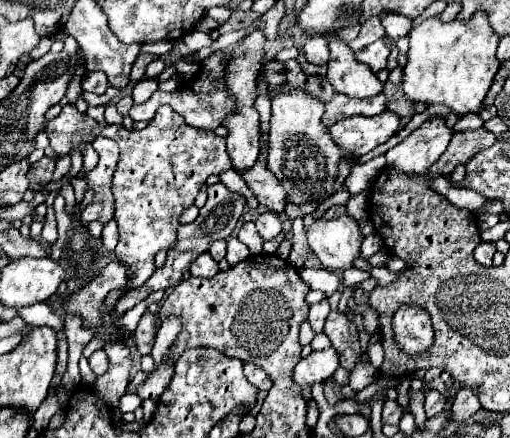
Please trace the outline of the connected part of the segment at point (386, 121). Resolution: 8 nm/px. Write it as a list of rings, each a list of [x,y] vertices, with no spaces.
[[[385,111],[373,117],[353,115],[331,125],[331,137],[341,149],[365,155],[377,145],[385,143],[389,137],[393,137],[399,131],[399,125],[401,119],[393,111]]]

